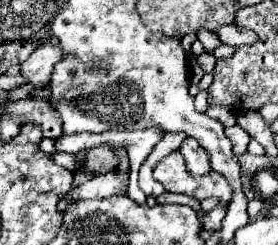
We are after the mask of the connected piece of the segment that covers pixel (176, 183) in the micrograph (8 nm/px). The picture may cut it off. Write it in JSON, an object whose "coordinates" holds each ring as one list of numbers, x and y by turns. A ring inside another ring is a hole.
{"coordinates":[[179,151,165,157,155,167,153,177,165,187,165,191,171,191,171,193,189,195,197,201,213,197,219,201,223,209,227,209,227,203,231,201,231,187,225,181,225,177,221,177,215,171,211,171,209,175,191,175,185,169,185,161]]}

